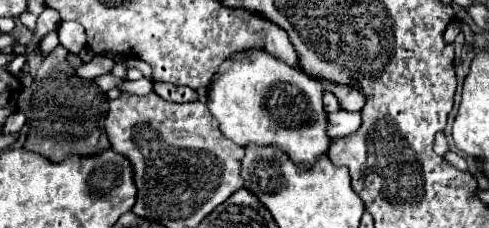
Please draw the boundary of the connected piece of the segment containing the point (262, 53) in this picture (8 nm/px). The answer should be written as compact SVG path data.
M263 48L243 50L237 54L231 54L213 76L211 88L209 88L209 110L219 120L221 132L233 140L239 146L247 146L251 142L263 144L263 146L277 146L283 152L289 154L289 158L297 166L313 166L321 154L327 154L329 150L329 136L325 132L327 128L327 114L321 104L323 86L319 80L309 78L303 70L293 68L285 64L283 60L275 58Z

